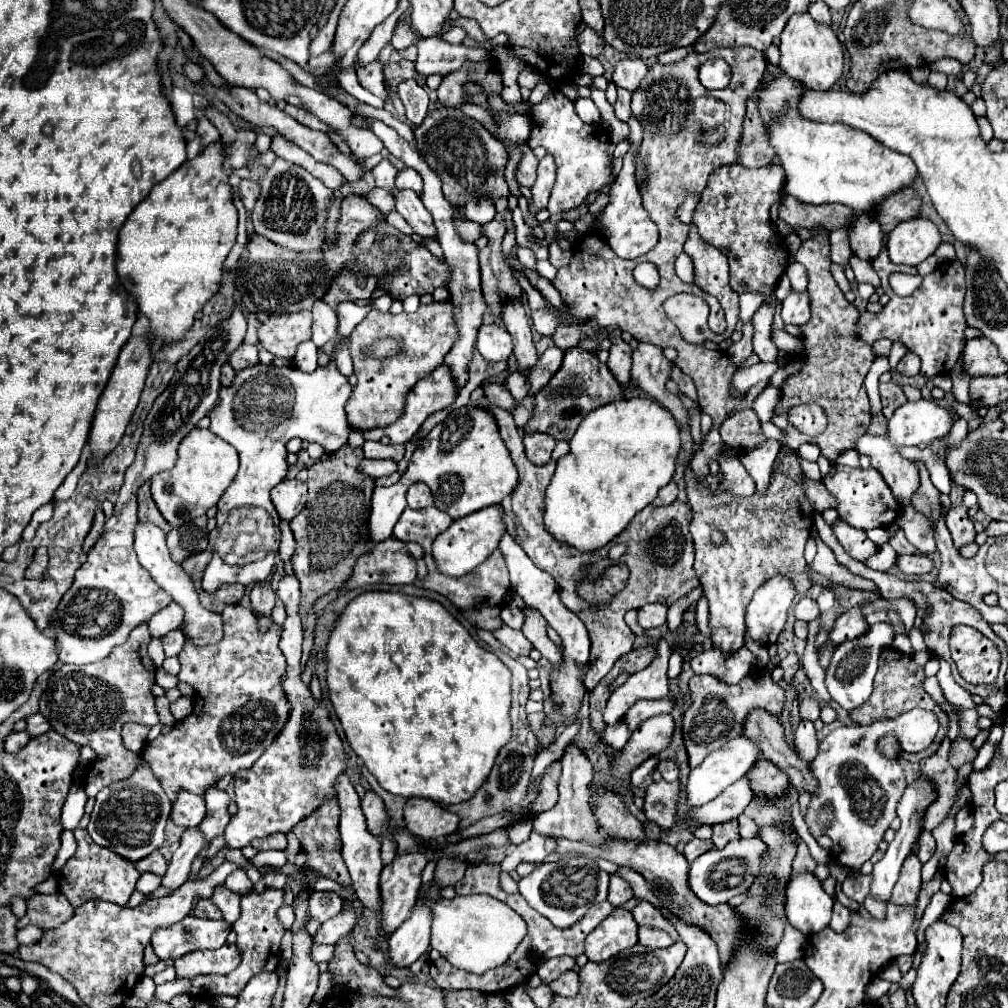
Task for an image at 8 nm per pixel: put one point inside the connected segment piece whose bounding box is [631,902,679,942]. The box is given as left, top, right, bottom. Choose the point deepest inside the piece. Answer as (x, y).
(645, 914)

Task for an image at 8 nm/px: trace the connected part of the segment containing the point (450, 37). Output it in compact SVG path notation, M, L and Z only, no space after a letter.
M452 27L445 32L441 38L451 44L460 44L467 36L466 31L462 27Z

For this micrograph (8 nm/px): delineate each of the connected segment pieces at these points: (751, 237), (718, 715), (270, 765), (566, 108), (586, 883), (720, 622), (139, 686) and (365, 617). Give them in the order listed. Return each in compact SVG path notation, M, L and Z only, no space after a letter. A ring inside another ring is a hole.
M777 162L753 170L737 164L721 166L713 170L713 174L709 176L709 184L701 194L701 200L693 214L693 224L697 226L701 238L719 250L727 250L727 258L731 266L731 288L735 292L759 292L765 296L763 300L765 304L777 300L773 296L773 290L789 266L789 248L785 244L785 238L777 234L775 224L769 218L769 208L773 206L773 202L781 198L783 186L785 186L785 172Z
M753 670L737 686L729 686L709 674L697 674L689 680L689 688L691 688L693 704L687 708L687 712L683 716L683 738L685 738L687 752L689 752L691 768L699 766L707 758L709 752L713 752L713 750L725 746L725 742L741 736L743 722L751 708L759 706L759 708L765 708L767 712L779 716L785 706L783 688L779 684L775 684L769 674L763 674L759 670Z
M285 574L279 580L277 596L283 600L287 610L287 620L281 634L281 650L287 658L287 674L283 680L285 696L291 702L291 716L275 742L265 750L265 754L247 770L239 770L235 778L235 802L239 812L231 816L225 830L225 840L229 848L249 846L253 838L263 838L273 832L291 830L301 818L305 818L313 808L317 808L323 798L335 796L333 782L347 768L347 756L343 742L329 718L329 710L317 704L311 690L301 682L301 642L303 628L299 616L299 582L295 574Z
M561 90L549 92L539 104L533 106L531 122L533 136L529 138L529 146L531 148L543 146L555 158L557 164L557 182L547 206L551 214L579 206L583 200L587 200L589 194L599 192L611 180L611 166L607 158L609 140L597 140L599 138L597 126L585 124L577 116L573 100L569 100Z
M589 858L577 860L559 860L559 862L545 862L529 876L519 880L519 892L529 902L531 908L541 912L545 918L553 922L557 928L569 928L573 922L579 922L587 910L607 898L609 888L609 874L593 868Z
M779 452L767 496L753 494L751 498L737 498L731 492L717 492L719 476L709 476L703 486L699 486L693 476L687 478L687 498L693 510L691 536L695 542L695 572L709 600L711 640L721 652L733 654L745 646L745 608L753 592L761 588L765 580L773 578L773 574L793 578L799 594L811 588L803 546L813 528L813 504L799 484L801 474L797 456ZM713 530L727 534L723 546L711 544Z
M147 624L137 626L131 632L129 640L123 646L117 646L105 660L95 662L95 664L85 664L85 666L75 666L75 664L59 666L49 678L49 694L41 696L39 712L47 718L51 728L55 732L63 734L65 738L69 738L71 742L75 742L79 746L89 746L95 752L93 770L97 772L97 776L85 778L85 782L83 782L83 788L89 798L97 796L99 790L103 790L105 786L111 786L115 782L129 778L129 774L133 774L133 770L139 766L139 754L135 754L123 746L123 740L121 740L123 724L127 724L127 722L137 722L143 726L159 724L155 696L151 692L151 688L155 684L155 666L147 654L149 642L151 642L151 634L149 634Z
M361 592L355 596L343 610L343 614L337 618L333 632L327 642L327 686L329 686L329 698L335 708L335 714L345 730L349 746L355 750L355 754L365 762L367 770L377 778L377 782L397 796L421 796L431 798L435 802L445 804L459 804L475 794L475 790L487 780L493 760L505 742L511 738L511 720L509 720L509 706L511 706L511 672L507 666L493 654L481 648L473 636L467 632L467 628L461 626L459 620L439 602L425 598L425 596L409 596L405 592Z

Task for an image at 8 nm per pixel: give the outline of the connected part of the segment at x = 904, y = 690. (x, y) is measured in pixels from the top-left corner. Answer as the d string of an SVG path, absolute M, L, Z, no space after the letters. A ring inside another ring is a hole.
M887 648L887 650L881 652L881 658L879 658L879 670L877 670L877 676L875 676L875 692L871 694L867 704L863 704L861 708L855 708L855 710L849 712L849 716L857 724L871 724L879 718L893 718L893 716L899 716L899 714L909 712L913 708L927 708L927 710L934 712L939 722L938 732L929 748L919 753L903 751L905 760L909 760L909 762L919 762L919 760L933 755L943 738L948 734L948 718L940 707L929 698L929 694L925 694L925 690L921 690L923 680L925 680L925 674L921 674L921 666L915 666L915 662L911 658L907 658L905 654L901 654L899 650Z

